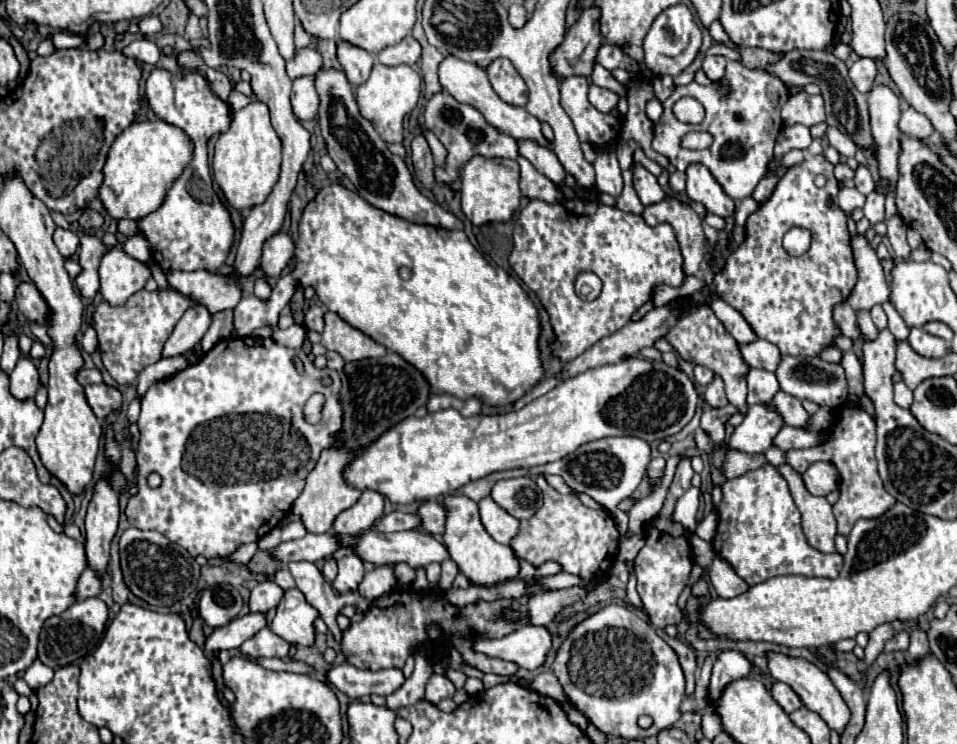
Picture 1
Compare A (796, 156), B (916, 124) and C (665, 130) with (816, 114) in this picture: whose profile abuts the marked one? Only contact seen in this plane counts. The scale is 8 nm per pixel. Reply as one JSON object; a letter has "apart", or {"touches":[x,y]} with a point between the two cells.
{"A":"apart","B":"apart","C":{"touches":[780,110]}}

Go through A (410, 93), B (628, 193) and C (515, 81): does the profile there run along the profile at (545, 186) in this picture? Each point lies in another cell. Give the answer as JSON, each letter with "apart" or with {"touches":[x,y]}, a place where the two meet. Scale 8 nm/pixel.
{"A":"apart","B":"apart","C":"apart"}

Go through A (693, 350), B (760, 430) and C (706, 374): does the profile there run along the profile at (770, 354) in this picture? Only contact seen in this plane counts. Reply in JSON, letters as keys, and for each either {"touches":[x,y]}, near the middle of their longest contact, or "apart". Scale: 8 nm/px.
{"A":{"touches":[744,358]},"B":"apart","C":"apart"}

